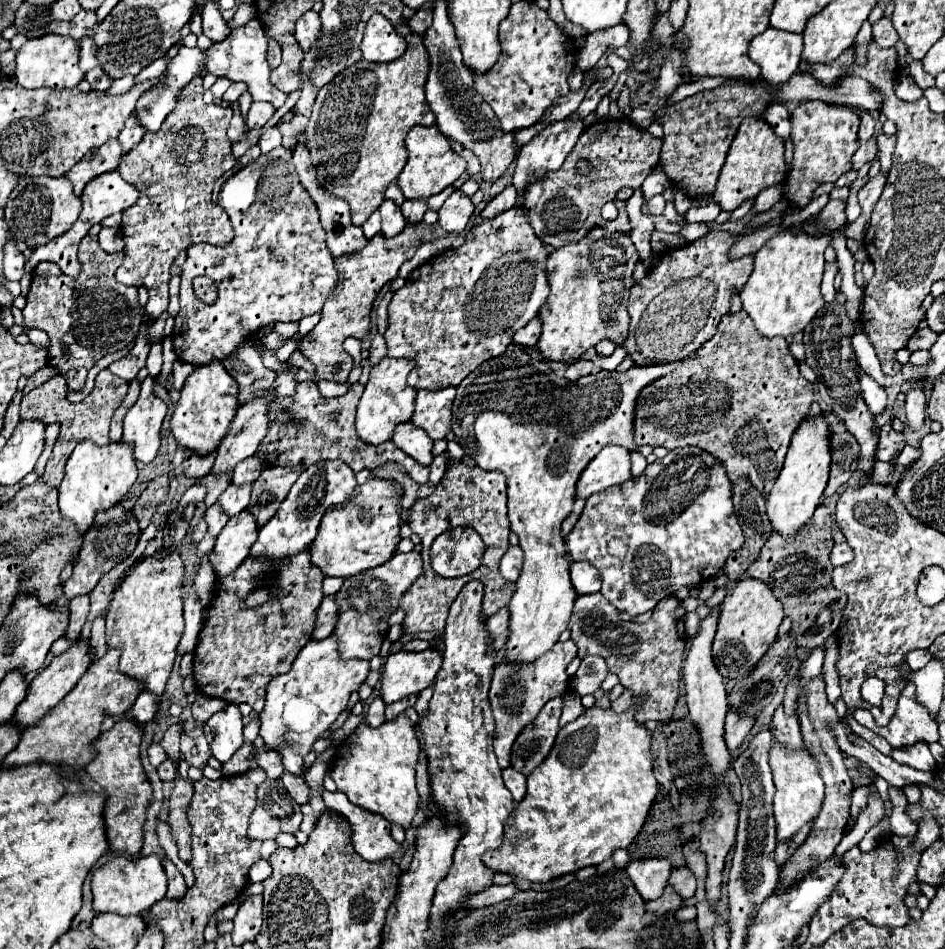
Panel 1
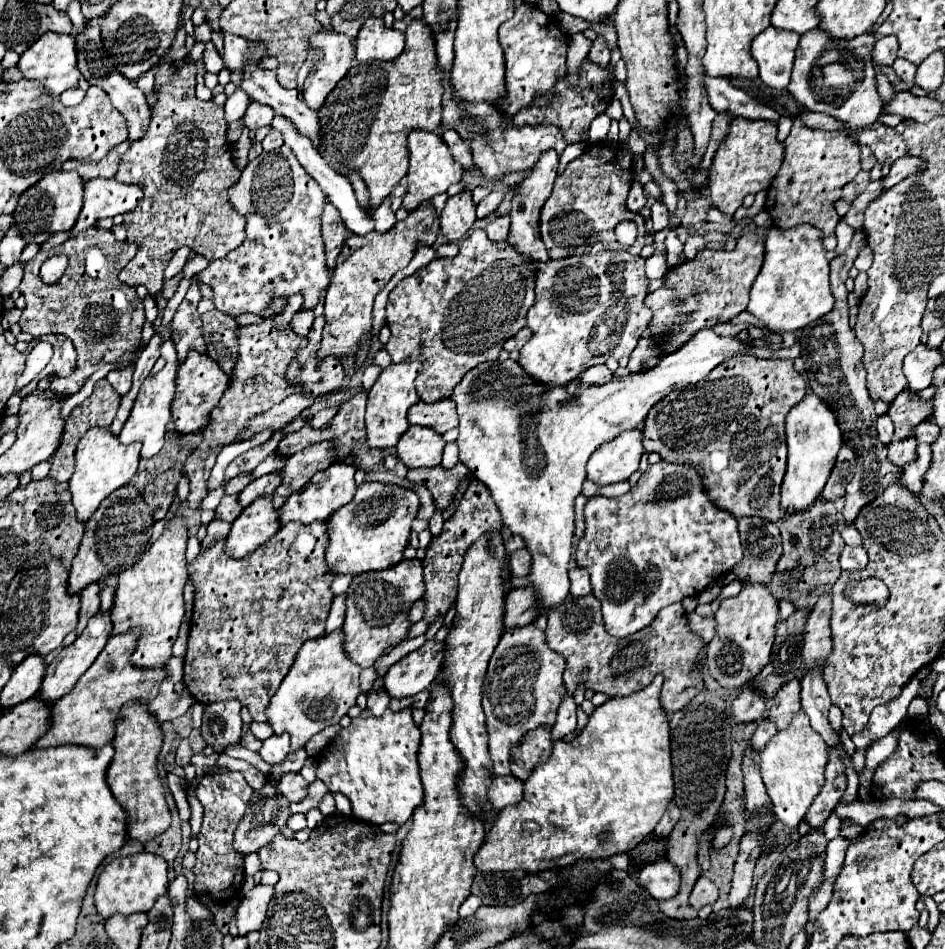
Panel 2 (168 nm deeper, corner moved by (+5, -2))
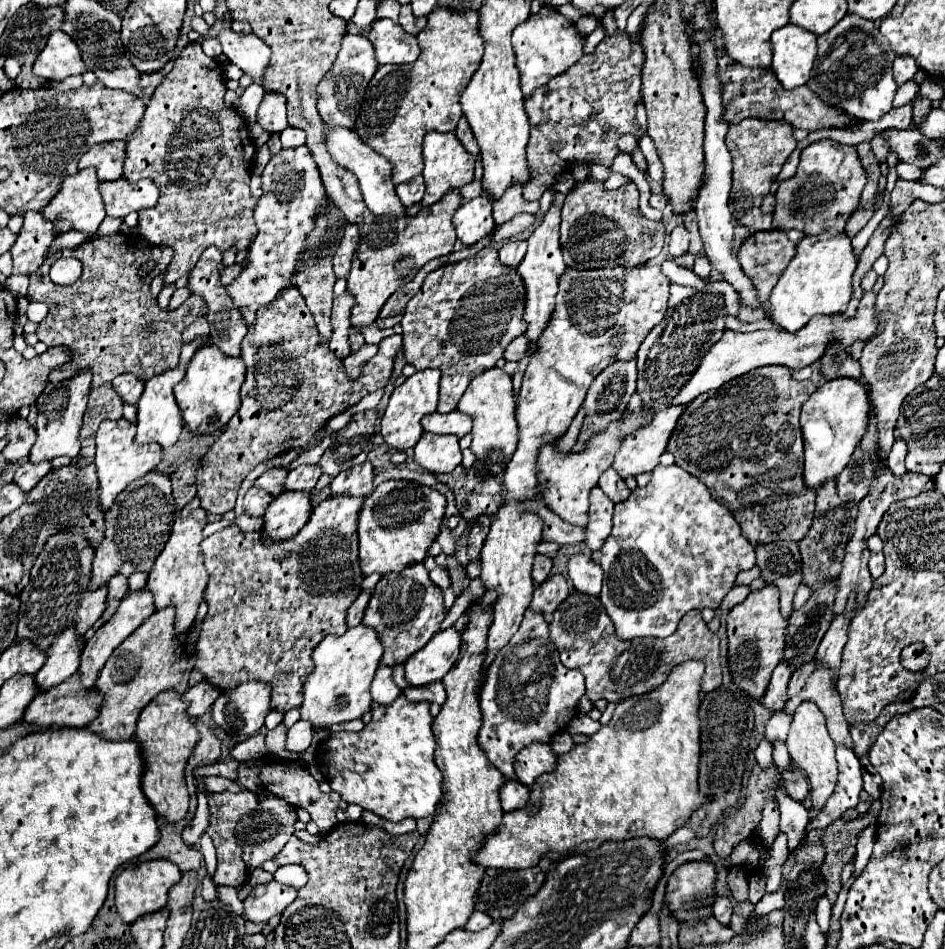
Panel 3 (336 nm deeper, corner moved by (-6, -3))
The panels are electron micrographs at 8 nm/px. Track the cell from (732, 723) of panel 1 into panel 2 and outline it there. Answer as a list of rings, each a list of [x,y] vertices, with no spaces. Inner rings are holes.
[[[744,686],[738,698],[732,704],[732,716],[736,722],[752,722],[762,718],[766,710],[766,700],[760,696],[760,692],[752,692],[752,688]]]

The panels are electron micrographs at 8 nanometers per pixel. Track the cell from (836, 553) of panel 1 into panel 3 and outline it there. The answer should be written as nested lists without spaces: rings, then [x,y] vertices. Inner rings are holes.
[[[871,553],[869,557],[869,573],[873,579],[877,579],[879,575],[883,575],[885,571],[885,559],[883,559],[883,553]]]

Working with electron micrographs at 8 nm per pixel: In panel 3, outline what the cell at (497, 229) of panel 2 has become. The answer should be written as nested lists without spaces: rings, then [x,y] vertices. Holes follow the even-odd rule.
[[[507,241],[507,245],[503,245],[499,249],[499,259],[501,259],[503,265],[517,267],[519,261],[523,259],[525,251],[527,251],[527,243],[525,241]]]

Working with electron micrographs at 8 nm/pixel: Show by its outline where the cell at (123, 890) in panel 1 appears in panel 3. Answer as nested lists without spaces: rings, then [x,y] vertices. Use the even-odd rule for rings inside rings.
[[[151,859],[151,861],[141,861],[125,867],[117,879],[115,879],[115,907],[117,913],[121,915],[123,921],[133,923],[137,917],[145,913],[159,911],[167,905],[167,891],[181,879],[181,871],[177,865],[171,861],[163,859]]]

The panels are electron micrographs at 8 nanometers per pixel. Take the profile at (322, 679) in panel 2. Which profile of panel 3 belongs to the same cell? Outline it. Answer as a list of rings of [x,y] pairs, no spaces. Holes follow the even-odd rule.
[[[357,625],[345,635],[327,635],[313,649],[313,671],[303,683],[303,703],[299,707],[301,721],[309,721],[313,729],[323,729],[335,723],[361,719],[371,709],[369,685],[383,655],[381,641],[371,627]]]

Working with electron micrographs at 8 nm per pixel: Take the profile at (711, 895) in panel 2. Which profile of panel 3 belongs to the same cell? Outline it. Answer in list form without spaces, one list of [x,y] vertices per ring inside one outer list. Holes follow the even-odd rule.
[[[719,895],[715,897],[715,903],[713,903],[713,915],[719,923],[723,925],[729,925],[729,917],[733,913],[733,903],[731,903],[731,897],[725,897],[725,895]]]

